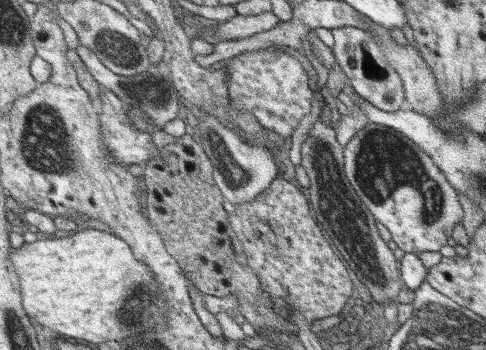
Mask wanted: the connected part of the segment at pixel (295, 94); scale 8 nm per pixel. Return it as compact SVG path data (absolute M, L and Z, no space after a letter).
M273 47L242 52L222 68L229 72L229 95L233 106L247 110L257 117L264 128L277 133L281 138L295 132L301 118L311 112L313 90L309 74L295 56Z

